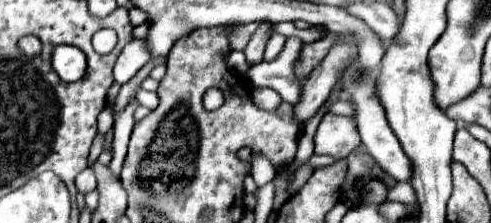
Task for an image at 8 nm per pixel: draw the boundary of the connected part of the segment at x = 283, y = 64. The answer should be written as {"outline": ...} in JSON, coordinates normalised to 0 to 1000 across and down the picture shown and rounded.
{"outline":[[[587,170],[574,242],[554,278],[534,278],[513,296],[501,323],[501,350],[513,395],[554,395],[562,404],[578,457],[603,466],[611,439],[615,368],[603,368],[595,332],[595,296],[611,242],[611,179]]]}

